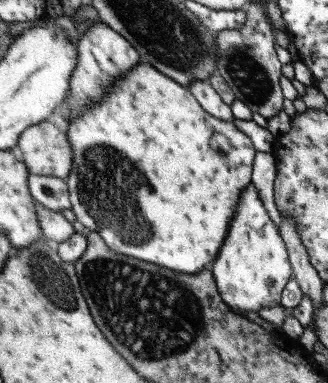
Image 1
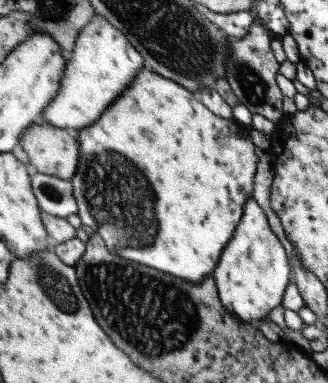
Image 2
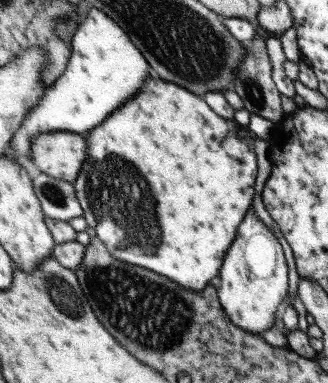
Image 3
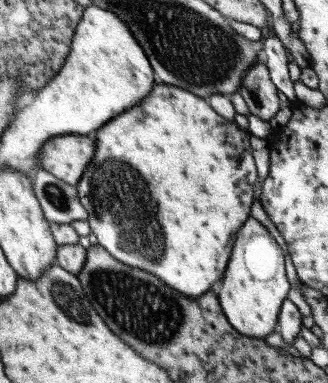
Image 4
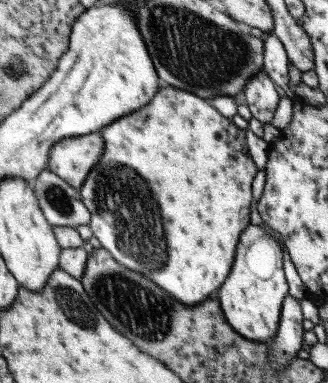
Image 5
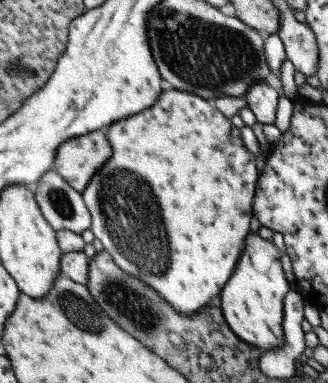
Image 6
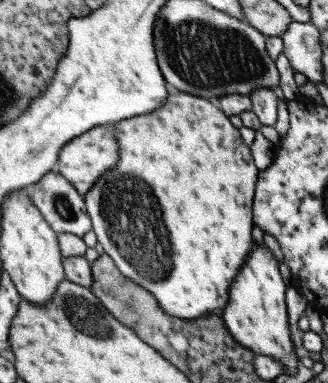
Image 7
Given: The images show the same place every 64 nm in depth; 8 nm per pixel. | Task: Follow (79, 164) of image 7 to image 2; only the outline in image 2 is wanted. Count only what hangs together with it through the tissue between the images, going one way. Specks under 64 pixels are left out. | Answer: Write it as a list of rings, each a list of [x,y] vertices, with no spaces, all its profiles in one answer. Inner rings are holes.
[[[31,126],[21,134],[21,146],[39,174],[71,180],[79,166],[77,132],[53,126]]]

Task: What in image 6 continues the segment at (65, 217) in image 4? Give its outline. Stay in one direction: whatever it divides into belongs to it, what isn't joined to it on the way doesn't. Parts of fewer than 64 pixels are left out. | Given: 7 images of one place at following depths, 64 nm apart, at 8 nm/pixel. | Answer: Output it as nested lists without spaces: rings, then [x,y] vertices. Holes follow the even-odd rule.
[[[49,170],[33,184],[33,196],[43,218],[55,232],[69,230],[81,236],[83,230],[91,228],[91,214],[81,192],[73,190],[55,170]]]

